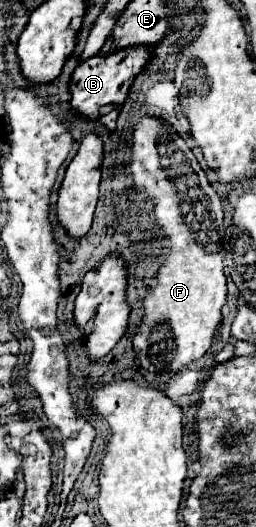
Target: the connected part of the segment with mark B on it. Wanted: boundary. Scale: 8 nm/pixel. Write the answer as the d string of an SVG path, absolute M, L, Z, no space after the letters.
M149 47L143 49L123 49L117 53L111 53L111 57L91 57L79 65L69 81L69 105L71 109L89 121L99 121L107 131L115 129L117 113L121 109L121 103L127 97L127 91L133 83L133 77L143 69L143 65L149 61Z

